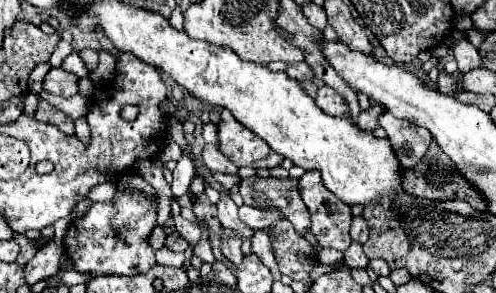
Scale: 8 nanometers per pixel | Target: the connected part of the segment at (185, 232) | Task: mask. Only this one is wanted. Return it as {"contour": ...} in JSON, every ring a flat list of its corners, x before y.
{"contour":[[173,200,171,204,172,218,175,222,176,231,181,237,186,239,189,243,196,244,201,237,201,228,198,225,184,219,180,215,180,206,176,200]]}

